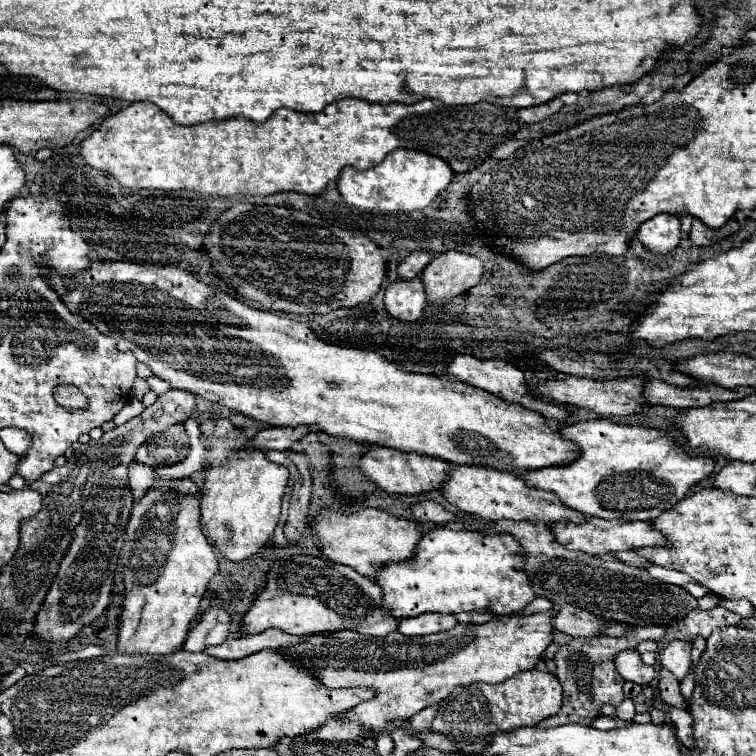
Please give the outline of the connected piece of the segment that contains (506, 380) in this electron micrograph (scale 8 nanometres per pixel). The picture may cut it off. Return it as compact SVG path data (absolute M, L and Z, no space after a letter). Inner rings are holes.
M456 353L456 355L452 355L452 361L446 365L446 373L448 373L450 377L454 377L456 381L462 381L462 383L468 383L468 385L472 385L472 387L480 387L480 389L484 389L484 391L490 391L490 393L494 393L496 397L500 397L500 399L504 399L504 401L508 401L508 403L518 403L518 405L522 405L522 407L526 407L526 409L532 409L532 411L536 411L536 413L540 413L540 415L544 415L544 417L548 417L548 419L564 419L564 417L568 415L562 407L558 407L558 405L554 405L554 403L550 403L550 401L544 403L544 399L542 399L542 403L540 403L536 397L532 397L532 395L528 393L526 385L524 385L524 375L522 375L522 371L516 369L516 367L514 367L512 363L508 363L508 361L502 361L502 359L478 359L478 357L474 357L474 355Z

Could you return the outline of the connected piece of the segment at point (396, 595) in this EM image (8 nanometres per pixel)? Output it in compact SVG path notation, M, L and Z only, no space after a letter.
M436 527L416 543L416 551L402 563L386 563L372 579L382 589L382 609L396 619L422 613L490 611L512 615L536 595L524 573L522 549L512 535L480 533L460 527Z

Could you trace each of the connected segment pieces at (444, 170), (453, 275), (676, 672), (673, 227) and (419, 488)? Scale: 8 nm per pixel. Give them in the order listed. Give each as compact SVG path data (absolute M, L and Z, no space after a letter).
M396 149L388 153L388 157L378 167L366 171L344 167L338 177L338 191L346 203L360 209L382 213L412 213L428 207L434 197L448 187L452 177L454 171L440 157L416 149Z
M444 251L436 255L422 271L426 295L434 305L450 301L454 295L478 285L484 273L484 263L476 255L462 251Z
M672 641L660 653L660 665L668 669L678 681L682 681L690 673L690 641Z
M660 215L642 223L636 231L636 239L652 253L668 253L680 241L680 217Z
M366 445L366 453L360 457L362 473L366 473L380 489L388 493L404 493L404 495L418 495L424 491L438 489L446 481L448 463L442 459L426 457L420 453L404 453L384 445Z

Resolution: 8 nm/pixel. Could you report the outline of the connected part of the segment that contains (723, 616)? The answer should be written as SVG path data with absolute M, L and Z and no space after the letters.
M714 607L710 611L702 611L702 609L692 609L684 619L678 621L678 629L684 637L710 637L710 633L718 627L730 627L730 625L738 625L742 621L740 615L726 611L724 607Z

